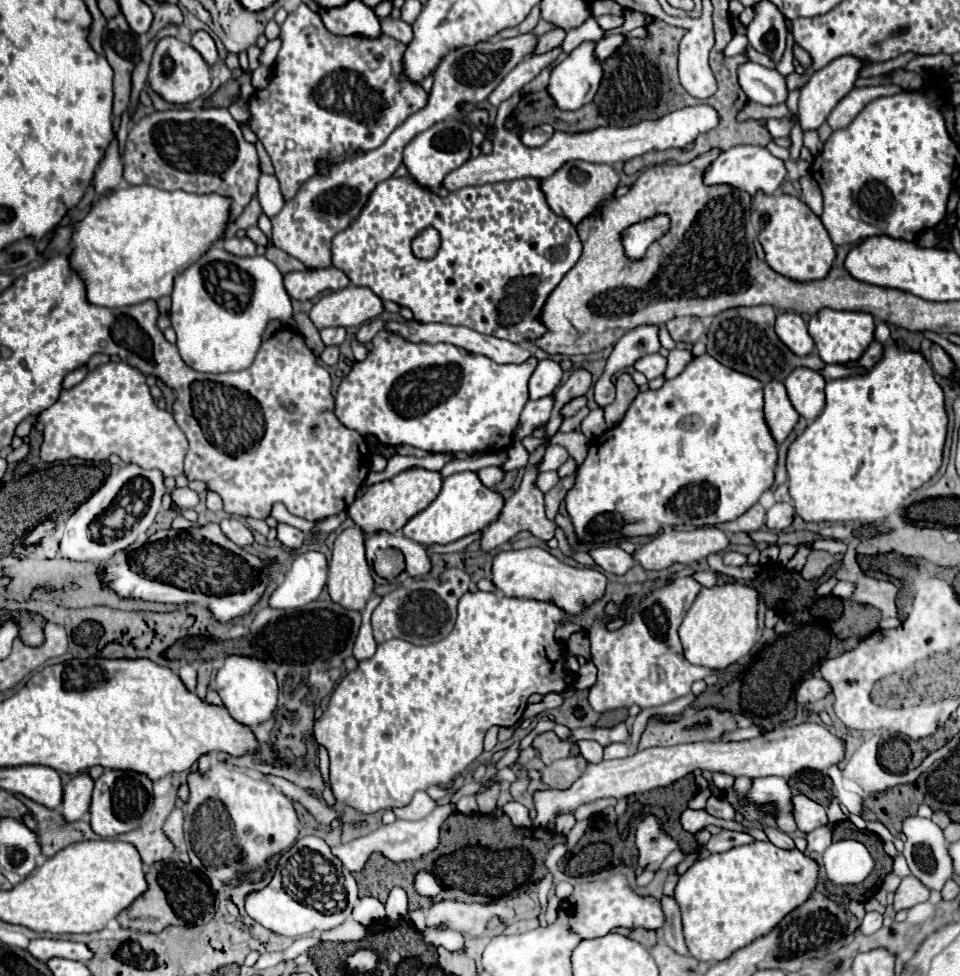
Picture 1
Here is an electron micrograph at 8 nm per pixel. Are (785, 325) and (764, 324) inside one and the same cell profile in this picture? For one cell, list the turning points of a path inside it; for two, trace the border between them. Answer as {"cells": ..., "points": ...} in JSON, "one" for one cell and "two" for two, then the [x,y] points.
{"cells":"two","points":[[778,311],[775,332],[782,340],[782,343],[785,343],[792,350],[792,353],[800,357],[807,357],[815,350]]}

